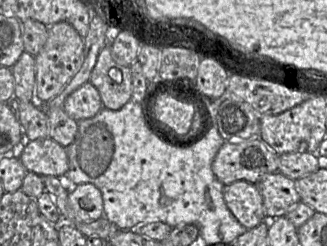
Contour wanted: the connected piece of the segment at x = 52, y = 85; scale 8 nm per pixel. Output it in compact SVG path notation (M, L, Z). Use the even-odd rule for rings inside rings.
M58 22L48 27L47 40L35 58L35 99L46 103L58 95L78 73L83 61L84 38L67 22Z

